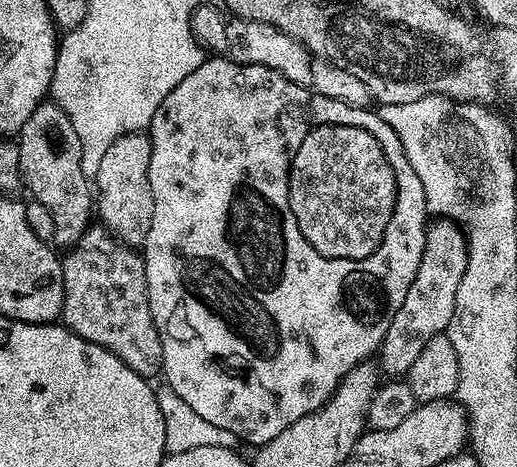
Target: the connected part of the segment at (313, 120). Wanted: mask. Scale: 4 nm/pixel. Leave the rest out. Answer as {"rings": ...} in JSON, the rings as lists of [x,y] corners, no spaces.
{"rings":[[[218,56],[208,57],[197,68],[197,72],[189,72],[177,88],[161,100],[161,108],[151,118],[149,137],[151,155],[149,156],[149,192],[153,192],[153,220],[149,224],[149,236],[145,236],[141,253],[145,264],[145,284],[149,296],[149,308],[153,312],[153,324],[161,336],[161,352],[163,368],[161,371],[166,385],[189,404],[193,411],[209,424],[231,432],[240,443],[248,442],[251,448],[265,445],[273,436],[285,432],[289,424],[297,424],[301,416],[309,416],[319,410],[331,399],[331,393],[339,387],[339,381],[359,362],[366,362],[382,346],[385,332],[389,332],[389,324],[393,324],[393,316],[397,316],[397,308],[405,304],[405,295],[409,292],[409,284],[413,284],[413,276],[417,276],[417,268],[423,255],[423,235],[428,225],[429,211],[425,188],[421,188],[421,180],[417,172],[406,158],[401,168],[393,168],[396,175],[393,192],[393,216],[387,216],[385,228],[381,230],[379,242],[365,256],[329,256],[323,254],[307,238],[303,232],[299,218],[295,214],[291,202],[291,182],[297,154],[301,152],[303,142],[329,124],[329,118],[323,118],[323,104],[333,99],[329,96],[314,94],[311,90],[301,88],[301,84],[293,84],[293,80],[285,80],[273,68],[261,64],[235,62],[232,58]]]}

